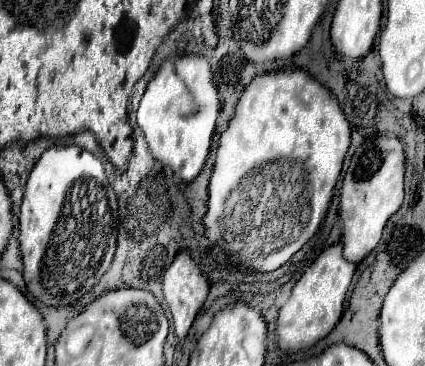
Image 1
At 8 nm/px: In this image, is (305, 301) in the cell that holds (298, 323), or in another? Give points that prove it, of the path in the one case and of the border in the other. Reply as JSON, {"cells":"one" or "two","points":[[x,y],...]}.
{"cells":"one","points":[[304,312]]}

